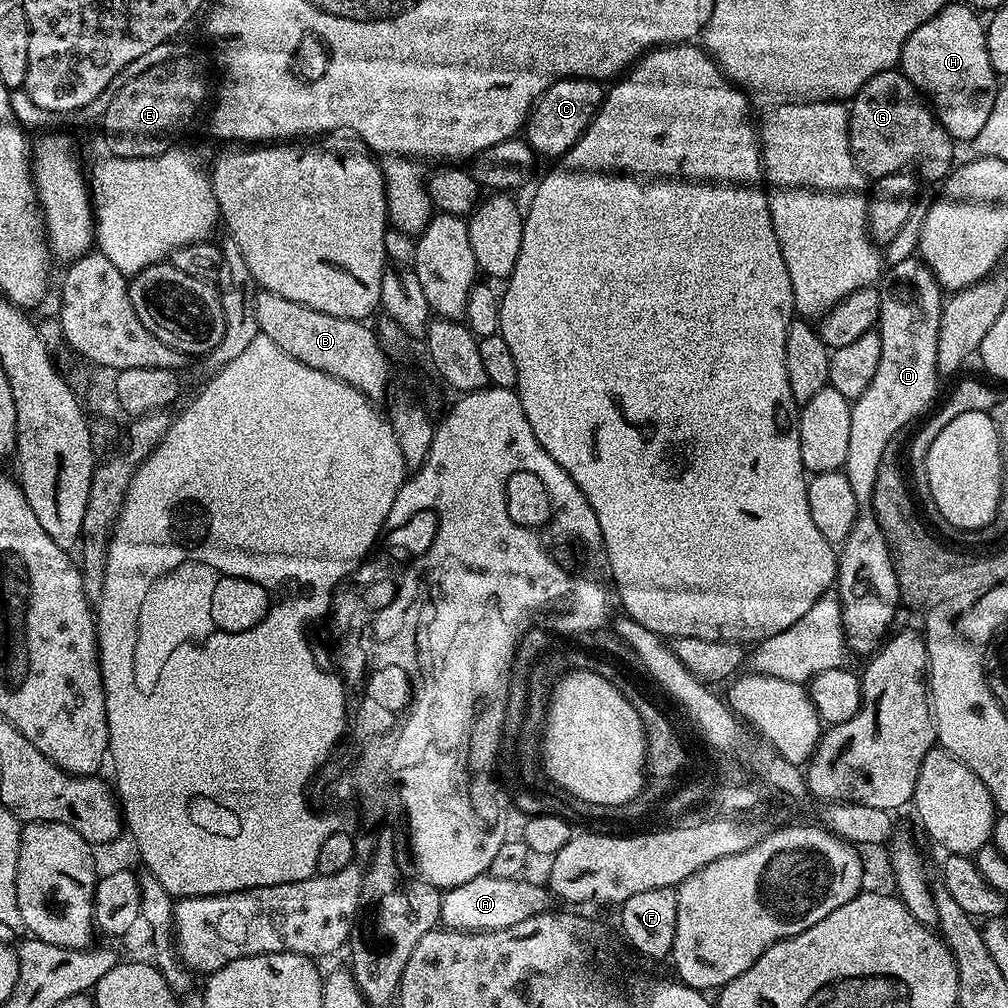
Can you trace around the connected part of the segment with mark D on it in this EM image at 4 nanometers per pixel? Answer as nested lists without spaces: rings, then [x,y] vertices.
[[[912,256],[898,261],[893,268],[891,265],[883,273],[879,285],[878,325],[882,358],[878,358],[878,370],[874,370],[870,386],[866,386],[863,394],[851,401],[850,447],[846,449],[842,470],[846,478],[850,478],[850,487],[861,506],[871,505],[878,466],[886,450],[893,447],[892,439],[896,432],[902,431],[911,420],[919,421],[933,407],[932,399],[936,396],[938,330],[946,296],[927,264]]]

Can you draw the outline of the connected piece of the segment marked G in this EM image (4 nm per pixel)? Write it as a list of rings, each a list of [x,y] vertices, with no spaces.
[[[899,70],[874,74],[858,90],[848,110],[848,133],[854,162],[869,178],[903,172],[917,164],[921,177],[940,182],[954,167],[957,145],[952,135],[941,126],[925,97]]]

